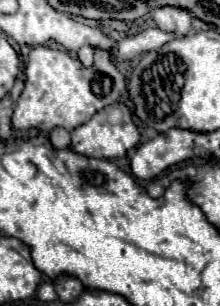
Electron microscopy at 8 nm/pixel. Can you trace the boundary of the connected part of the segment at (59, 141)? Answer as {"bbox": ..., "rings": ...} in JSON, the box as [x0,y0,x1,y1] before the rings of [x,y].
{"bbox":[48,128,70,148],"rings":[[[54,128],[48,134],[48,138],[50,138],[50,142],[52,142],[54,148],[70,148],[70,134],[64,128]]]}

